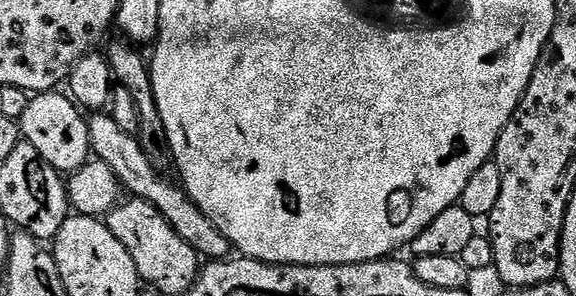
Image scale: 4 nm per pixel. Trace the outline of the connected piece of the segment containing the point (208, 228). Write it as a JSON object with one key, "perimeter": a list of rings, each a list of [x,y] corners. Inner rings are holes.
{"perimeter":[[[107,112],[92,113],[87,127],[91,133],[92,155],[98,161],[109,164],[109,168],[113,168],[113,172],[119,177],[120,183],[134,197],[143,198],[149,204],[153,204],[153,208],[157,208],[157,212],[161,212],[161,216],[169,220],[169,224],[177,232],[177,236],[185,240],[185,244],[189,244],[207,260],[223,260],[232,253],[231,242],[217,229],[210,216],[201,212],[199,205],[189,197],[182,185],[174,177],[166,178],[166,173],[155,169],[136,135],[121,128]]]}

